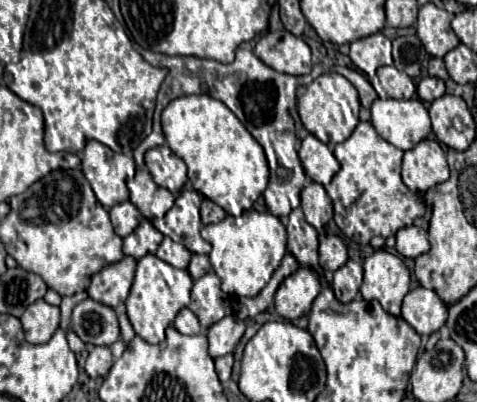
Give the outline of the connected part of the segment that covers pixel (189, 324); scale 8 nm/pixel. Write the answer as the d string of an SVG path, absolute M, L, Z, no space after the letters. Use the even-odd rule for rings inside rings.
M182 309L174 321L174 327L182 333L182 335L196 335L202 331L198 317L190 311L190 309Z

